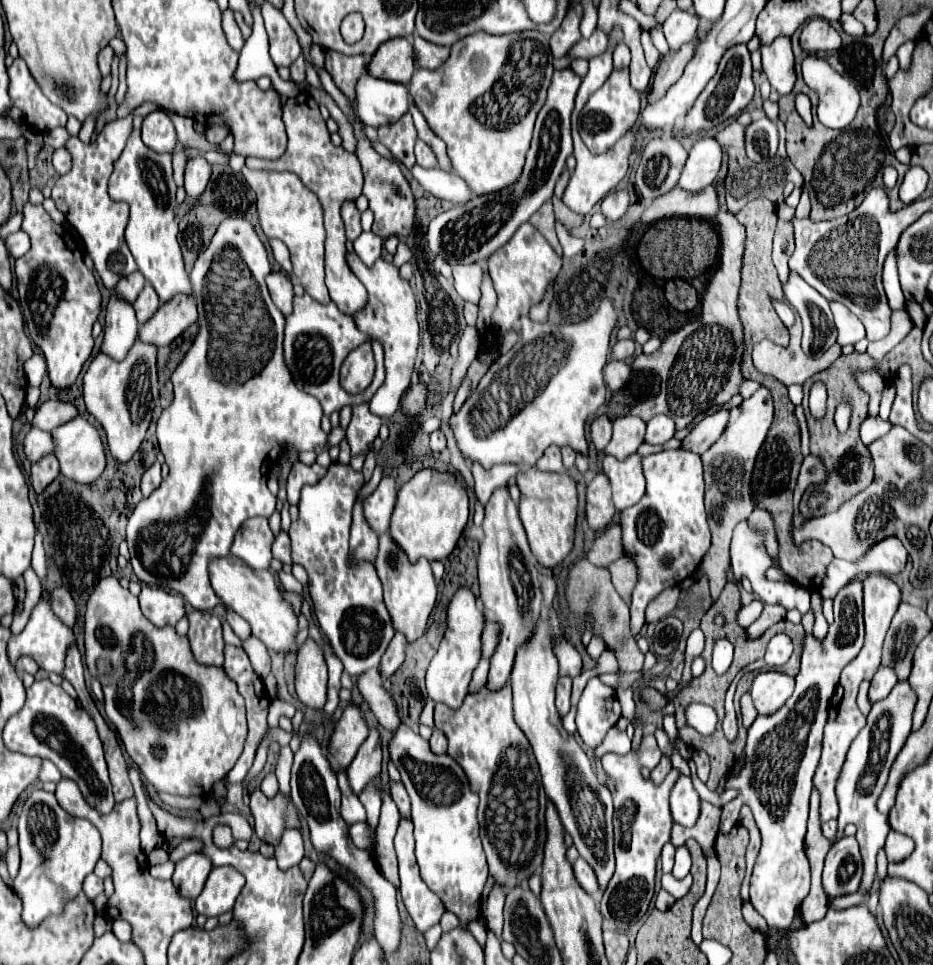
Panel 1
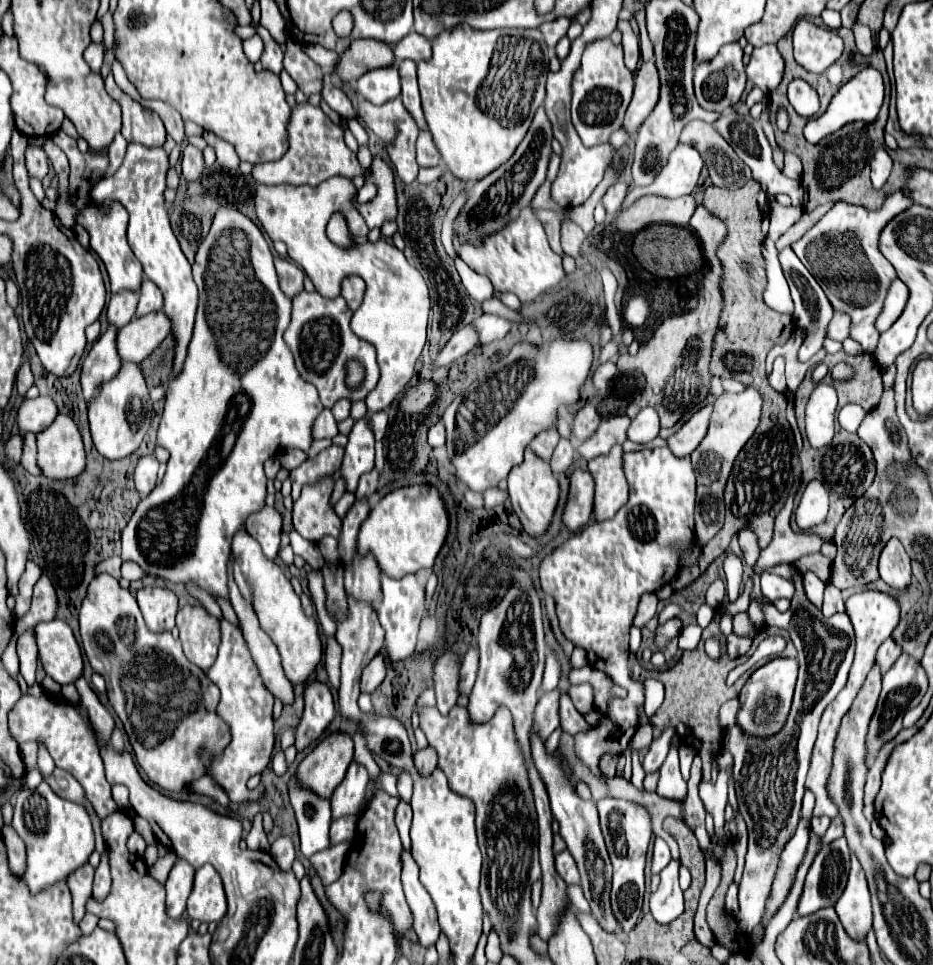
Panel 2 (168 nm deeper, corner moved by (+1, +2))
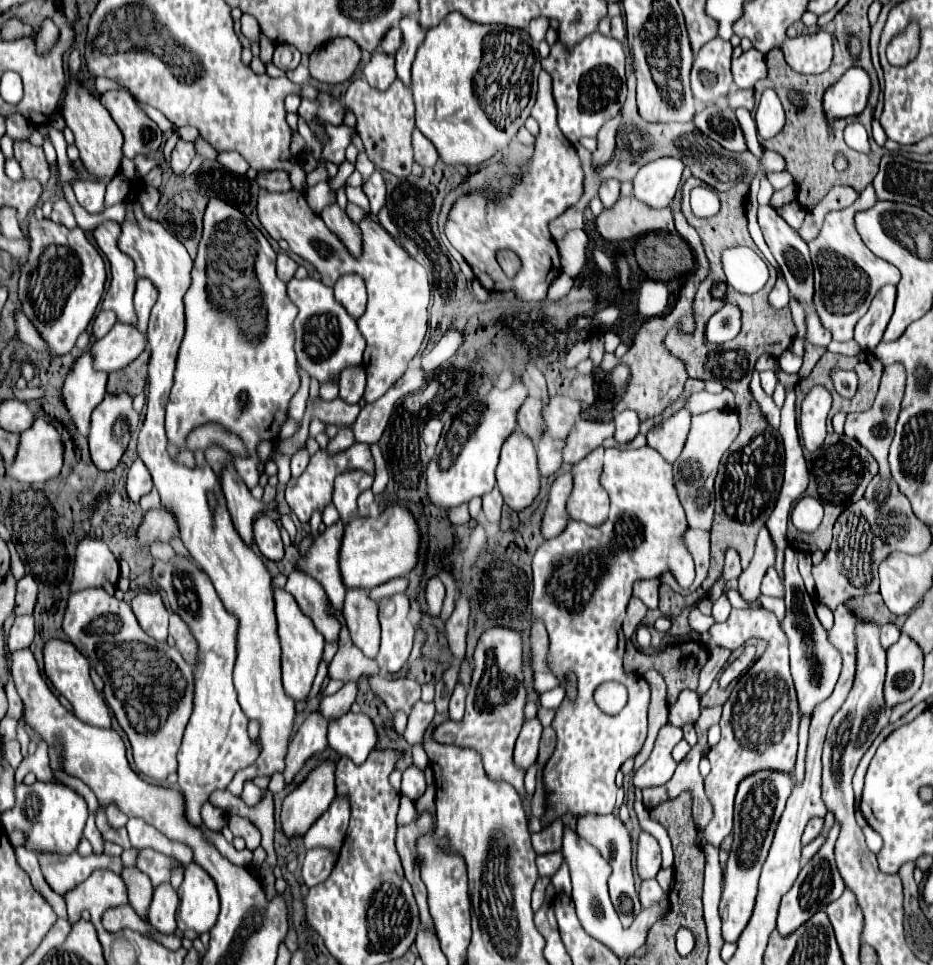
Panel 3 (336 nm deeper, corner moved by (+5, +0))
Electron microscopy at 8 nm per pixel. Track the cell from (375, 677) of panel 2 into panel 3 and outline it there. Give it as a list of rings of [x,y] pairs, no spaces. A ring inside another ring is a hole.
[[[345,683],[335,695],[331,697],[323,697],[321,703],[319,703],[319,713],[331,721],[331,719],[339,719],[341,715],[345,715],[351,707],[351,703],[355,701],[355,695],[357,695],[357,683]]]

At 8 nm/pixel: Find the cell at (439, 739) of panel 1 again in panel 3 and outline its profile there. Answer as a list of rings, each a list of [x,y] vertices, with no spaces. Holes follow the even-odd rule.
[[[411,765],[405,773],[403,773],[403,781],[401,781],[401,795],[407,795],[413,803],[425,793],[425,777],[423,771],[417,769],[415,765]]]

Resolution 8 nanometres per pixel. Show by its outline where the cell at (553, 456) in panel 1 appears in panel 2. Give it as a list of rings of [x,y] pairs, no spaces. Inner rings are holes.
[[[549,429],[541,435],[537,435],[533,441],[531,441],[531,449],[537,457],[541,457],[543,461],[549,461],[551,455],[553,455],[553,449],[557,447],[557,441],[559,441],[559,433],[557,429]]]

